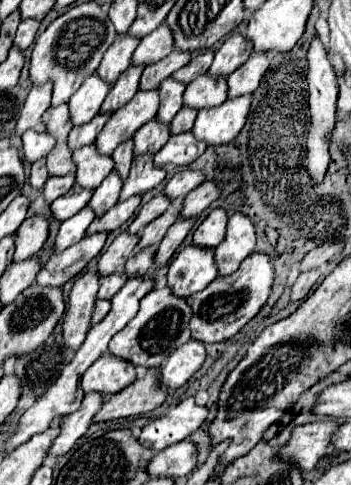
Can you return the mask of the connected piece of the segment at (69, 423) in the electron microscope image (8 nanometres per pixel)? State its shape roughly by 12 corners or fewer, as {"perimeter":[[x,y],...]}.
{"perimeter":[[84,397],[60,417],[48,455],[60,457],[88,431],[104,397]]}

